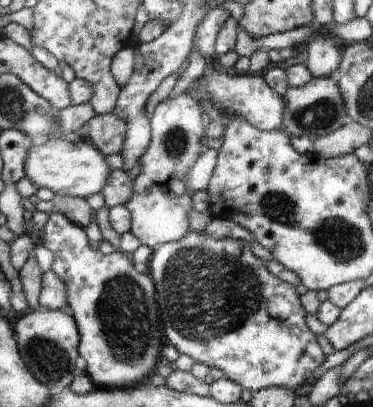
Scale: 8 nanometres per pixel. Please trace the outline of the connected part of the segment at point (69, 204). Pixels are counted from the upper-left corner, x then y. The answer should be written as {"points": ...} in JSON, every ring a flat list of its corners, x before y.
{"points":[[54,194,49,201,39,200,35,205,37,211,44,213,60,212,72,219,77,226,86,229,91,224,95,214,89,203,81,197,61,196]]}

